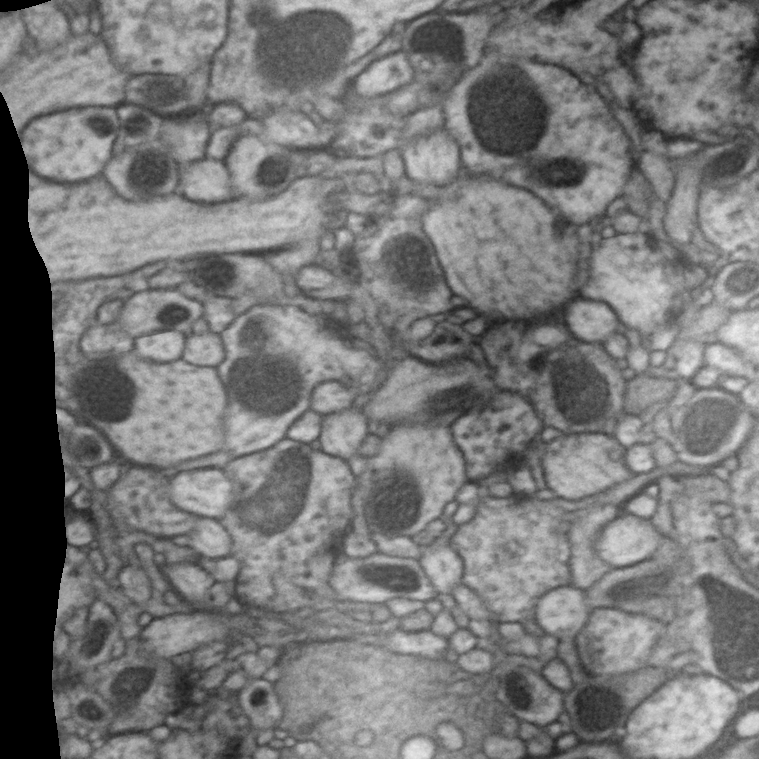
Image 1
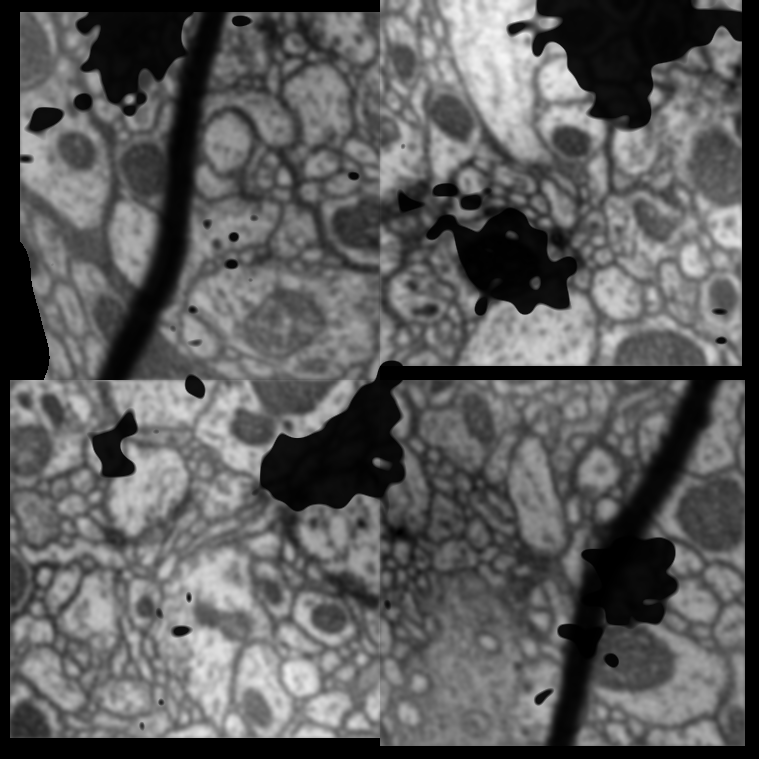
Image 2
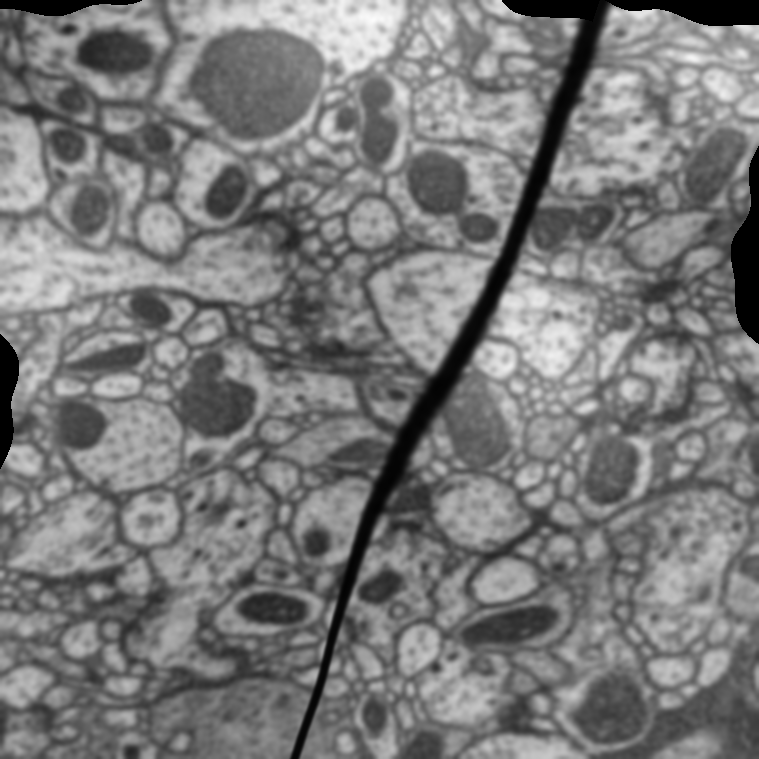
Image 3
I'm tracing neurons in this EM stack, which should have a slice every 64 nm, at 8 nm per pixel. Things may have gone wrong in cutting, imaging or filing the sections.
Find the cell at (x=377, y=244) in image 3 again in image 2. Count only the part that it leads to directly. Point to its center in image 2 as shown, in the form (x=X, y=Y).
(x=618, y=296)

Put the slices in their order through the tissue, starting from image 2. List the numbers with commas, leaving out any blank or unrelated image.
2, 1, 3

